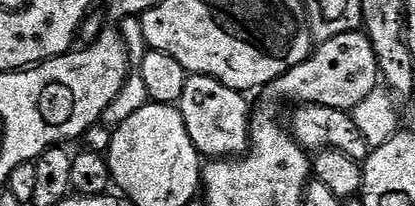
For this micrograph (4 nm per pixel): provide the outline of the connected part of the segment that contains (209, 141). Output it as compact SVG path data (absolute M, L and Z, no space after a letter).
M194 73L187 79L179 108L187 135L191 135L191 143L195 143L202 158L232 159L242 156L248 149L251 108L245 100L246 94L219 83L219 79L214 77Z

